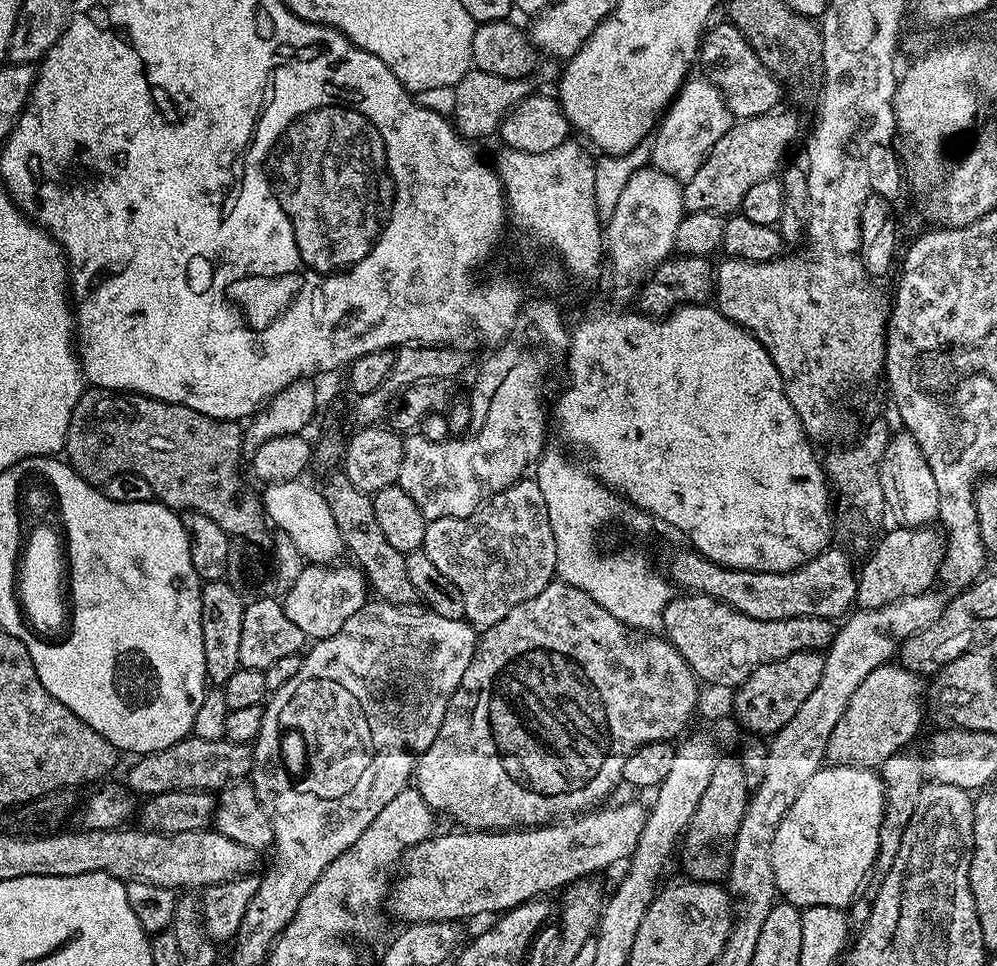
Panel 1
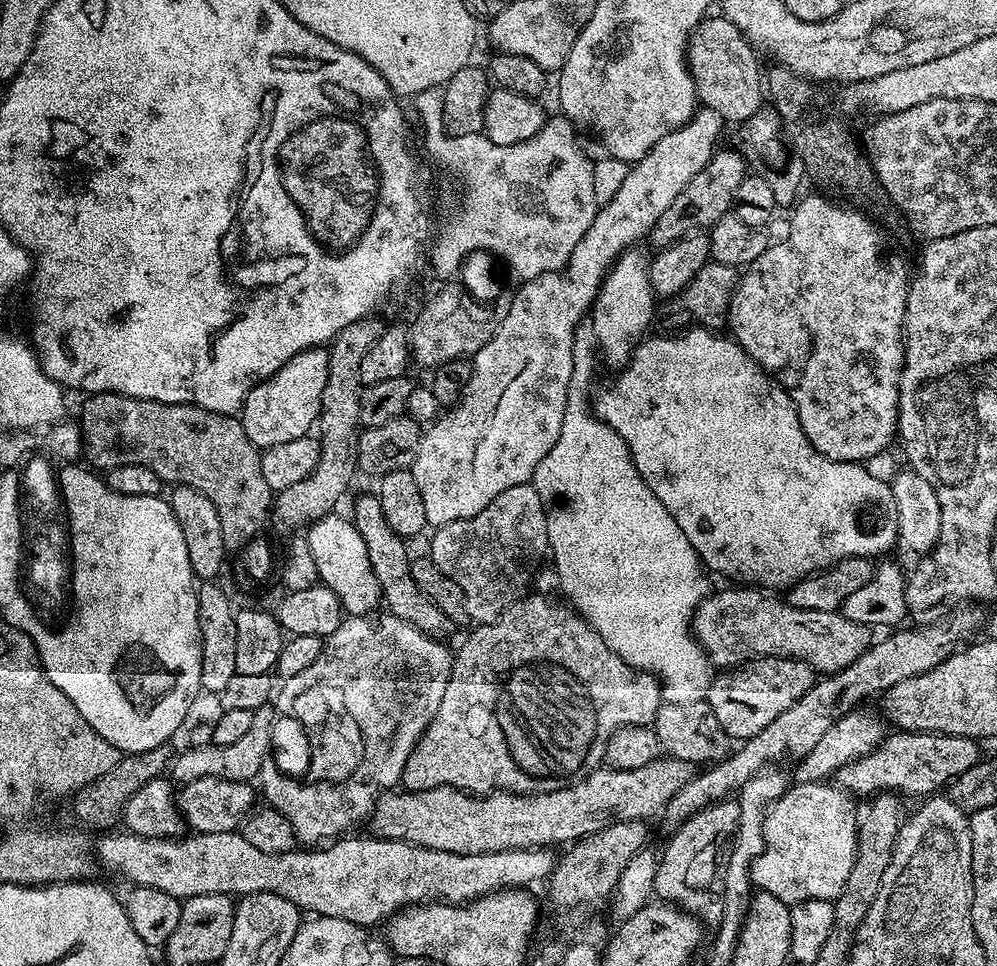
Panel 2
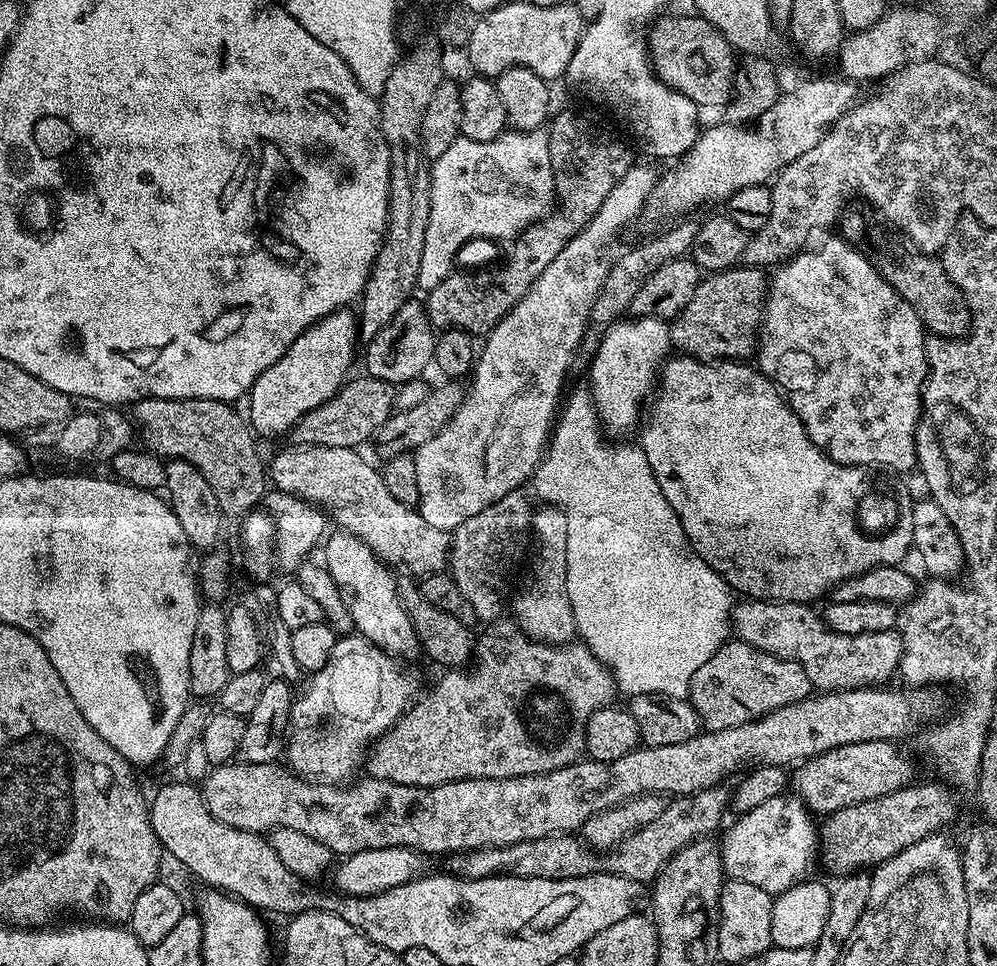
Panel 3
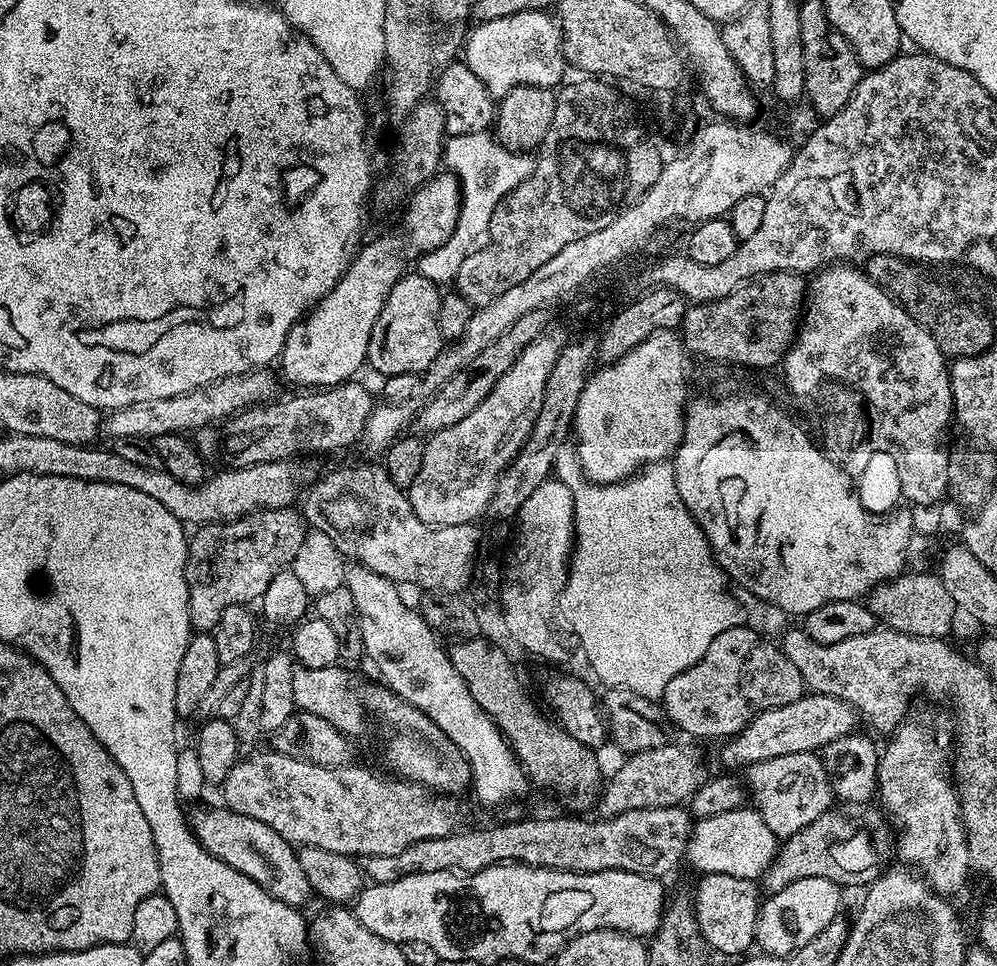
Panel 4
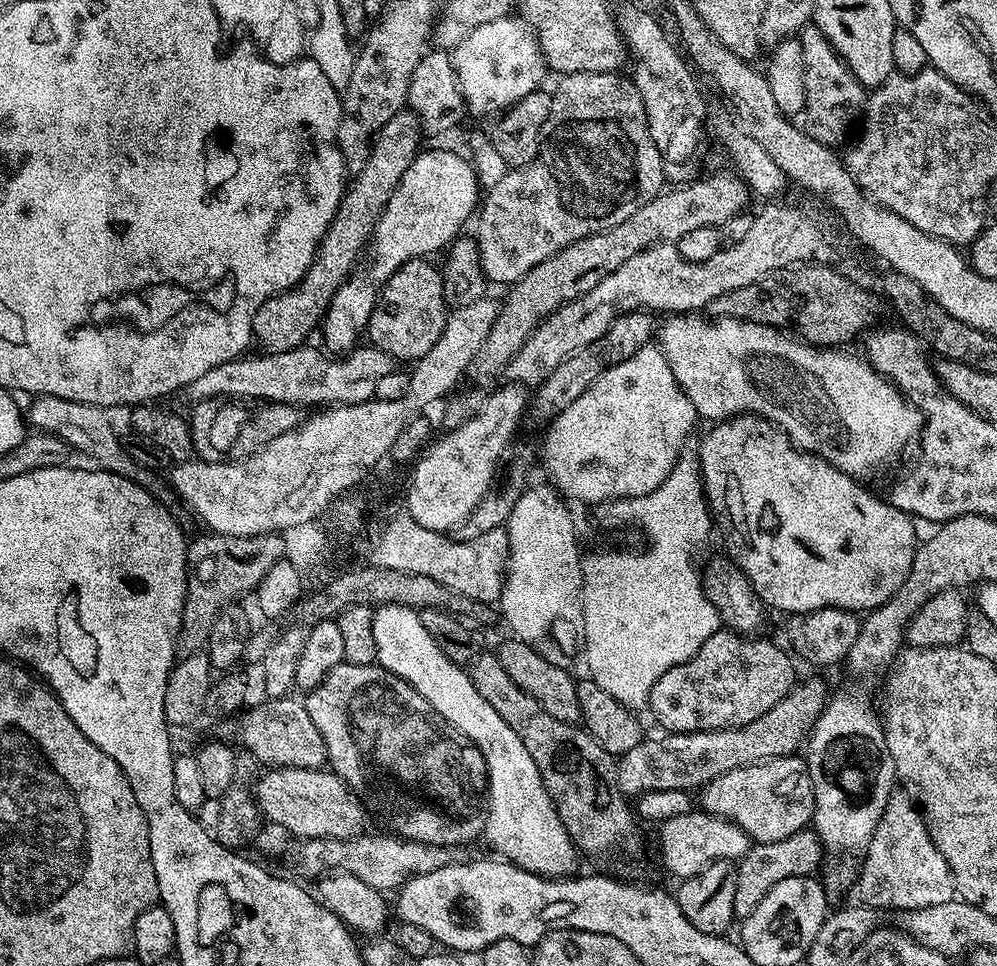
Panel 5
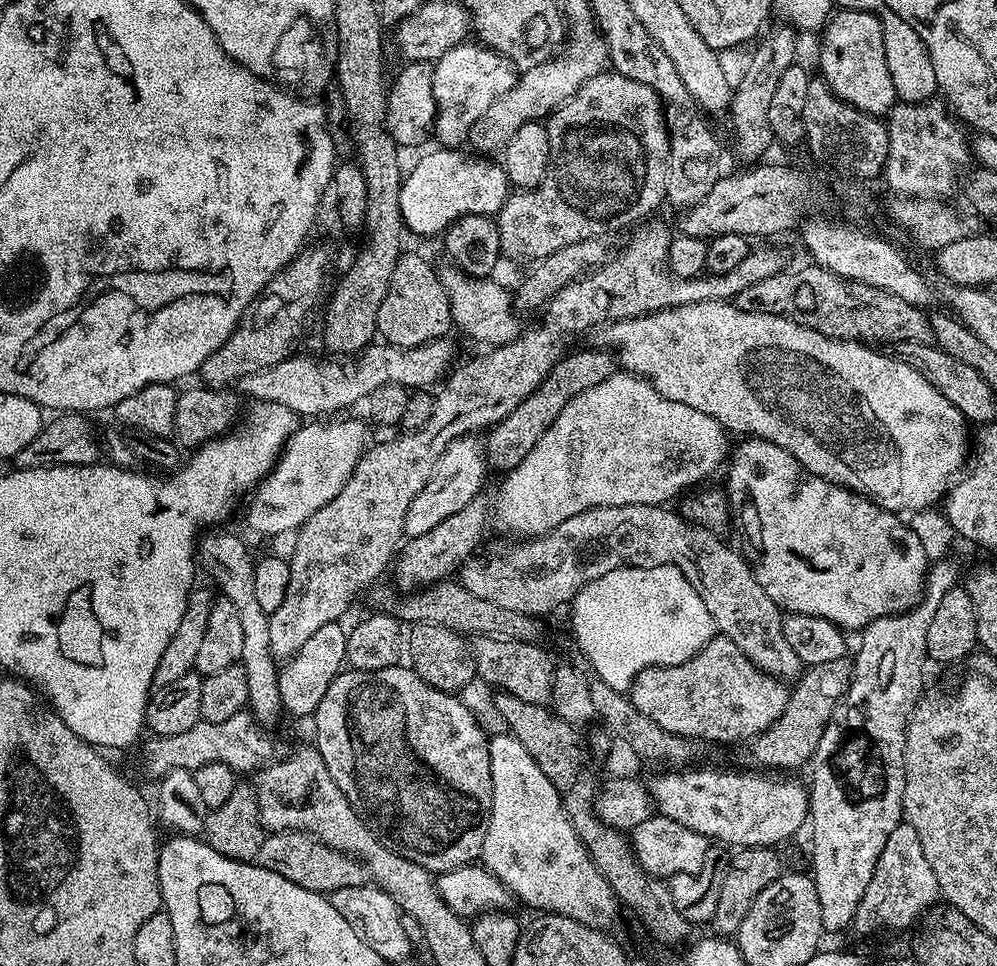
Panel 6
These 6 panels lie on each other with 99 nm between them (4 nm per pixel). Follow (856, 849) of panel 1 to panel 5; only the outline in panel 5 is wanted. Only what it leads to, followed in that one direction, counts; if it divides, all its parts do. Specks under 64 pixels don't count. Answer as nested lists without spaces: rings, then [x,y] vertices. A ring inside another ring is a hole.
[[[693,810],[678,814],[663,821],[660,828],[660,856],[664,864],[676,875],[676,878],[693,876],[703,870],[707,864],[716,860],[739,861],[748,853],[750,841],[742,829],[731,820],[710,816],[703,810]]]

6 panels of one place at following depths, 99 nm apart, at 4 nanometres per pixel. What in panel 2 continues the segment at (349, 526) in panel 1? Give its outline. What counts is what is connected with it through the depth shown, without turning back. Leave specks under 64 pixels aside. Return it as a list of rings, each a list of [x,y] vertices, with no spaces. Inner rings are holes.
[[[379,495],[358,497],[350,519],[366,544],[370,566],[373,567],[374,576],[380,586],[383,607],[388,607],[385,609],[391,615],[402,618],[402,622],[410,622],[420,632],[437,638],[443,637],[443,632],[450,628],[450,621],[446,614],[442,614],[442,610],[438,610],[438,606],[434,606],[434,602],[430,602],[430,597],[418,587],[418,582],[414,582],[412,560],[408,556],[407,546],[404,545],[407,544],[405,537],[390,530],[390,522],[386,522],[386,514],[382,514]]]

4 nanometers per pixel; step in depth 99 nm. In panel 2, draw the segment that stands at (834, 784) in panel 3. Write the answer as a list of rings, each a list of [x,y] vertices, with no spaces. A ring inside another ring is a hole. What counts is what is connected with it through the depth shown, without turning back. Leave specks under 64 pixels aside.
[[[896,730],[887,735],[873,752],[839,768],[834,780],[856,798],[871,798],[878,792],[927,798],[947,789],[959,776],[966,774],[966,770],[973,768],[981,759],[980,747],[968,736]]]

